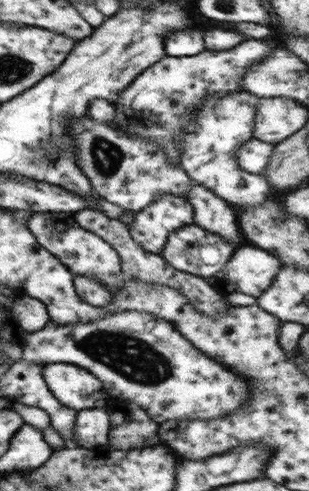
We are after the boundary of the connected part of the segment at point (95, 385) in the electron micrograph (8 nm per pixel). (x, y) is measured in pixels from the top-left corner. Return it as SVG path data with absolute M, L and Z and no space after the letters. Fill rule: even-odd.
M48 364L43 376L54 398L76 412L105 408L112 398L98 377L77 365Z

